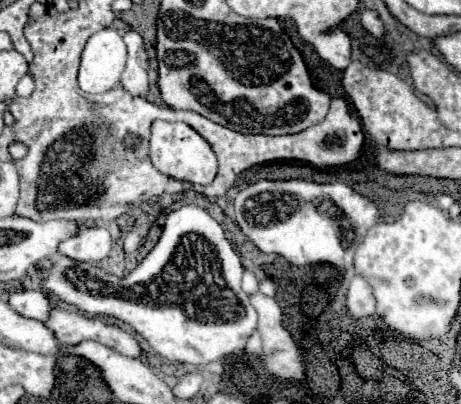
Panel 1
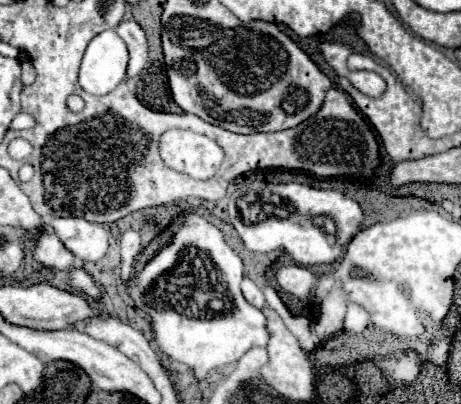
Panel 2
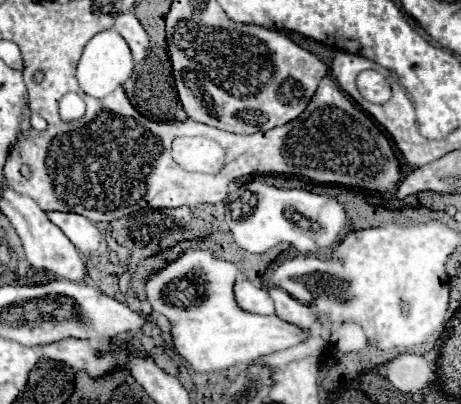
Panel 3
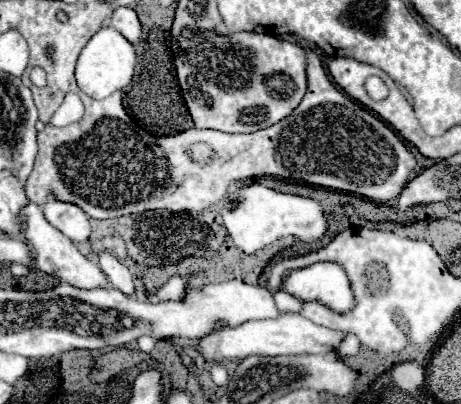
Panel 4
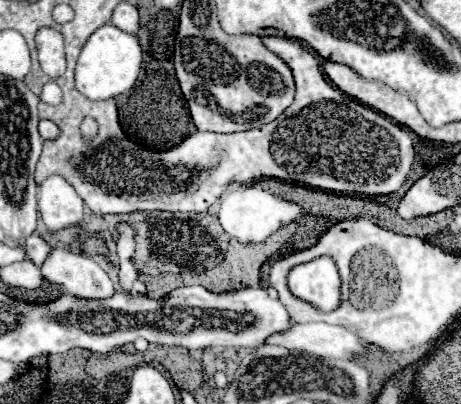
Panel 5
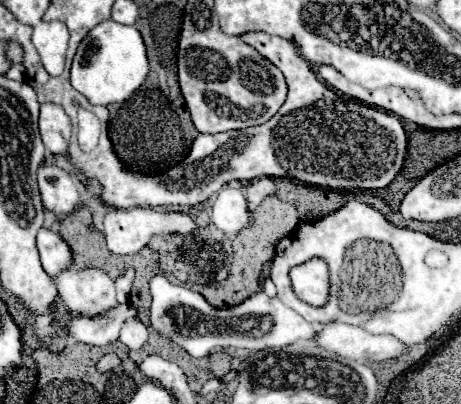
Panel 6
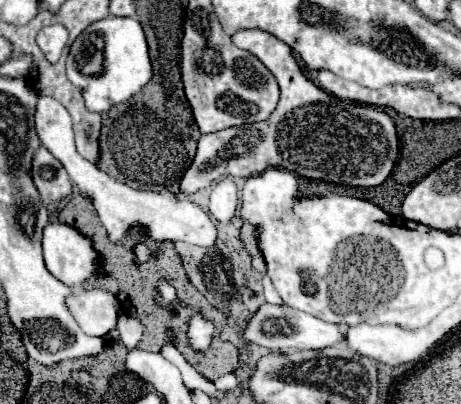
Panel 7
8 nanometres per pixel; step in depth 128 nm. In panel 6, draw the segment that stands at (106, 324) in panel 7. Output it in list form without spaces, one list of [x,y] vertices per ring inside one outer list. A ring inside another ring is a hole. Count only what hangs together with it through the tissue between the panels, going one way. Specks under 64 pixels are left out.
[[[88,266],[82,270],[64,270],[54,276],[54,282],[60,298],[74,314],[96,316],[118,304],[114,280],[100,268]]]

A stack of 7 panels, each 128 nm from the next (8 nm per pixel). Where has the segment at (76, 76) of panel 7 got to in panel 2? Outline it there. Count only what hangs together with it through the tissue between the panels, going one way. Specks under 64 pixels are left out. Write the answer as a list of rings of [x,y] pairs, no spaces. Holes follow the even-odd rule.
[[[104,30],[92,38],[80,66],[80,86],[88,94],[110,94],[124,78],[128,68],[128,48],[114,30]]]

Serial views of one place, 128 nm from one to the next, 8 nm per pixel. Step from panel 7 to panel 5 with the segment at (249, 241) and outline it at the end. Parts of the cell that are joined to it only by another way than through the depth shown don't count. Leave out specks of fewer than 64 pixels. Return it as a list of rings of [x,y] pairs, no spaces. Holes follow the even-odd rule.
[[[290,224],[290,226],[280,228],[276,234],[272,234],[270,238],[266,238],[262,244],[244,246],[244,244],[240,244],[238,240],[230,240],[226,258],[222,260],[222,264],[218,264],[216,268],[210,270],[210,276],[202,278],[202,284],[204,284],[208,290],[212,290],[212,292],[226,292],[226,290],[240,290],[240,288],[248,288],[248,286],[258,286],[262,264],[264,264],[274,252],[278,252],[278,250],[294,236],[294,232],[296,232],[296,224]]]

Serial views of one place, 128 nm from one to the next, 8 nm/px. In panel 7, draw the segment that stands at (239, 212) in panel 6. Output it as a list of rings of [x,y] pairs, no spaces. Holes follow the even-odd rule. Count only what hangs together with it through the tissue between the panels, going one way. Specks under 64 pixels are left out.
[[[228,178],[220,180],[210,194],[210,214],[222,222],[228,224],[234,218],[236,212],[236,204],[238,204],[238,190],[236,184],[230,182]]]

